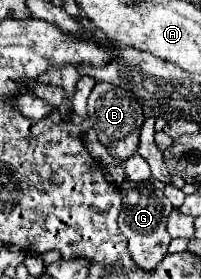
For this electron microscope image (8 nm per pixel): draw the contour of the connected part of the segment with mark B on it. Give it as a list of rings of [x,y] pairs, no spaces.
[[[98,83],[88,97],[88,115],[92,127],[98,133],[100,143],[110,151],[114,159],[126,161],[138,151],[138,137],[144,123],[144,115],[140,111],[140,103],[136,103],[136,99],[130,97],[130,93],[126,93],[120,87],[112,87],[108,83]]]

